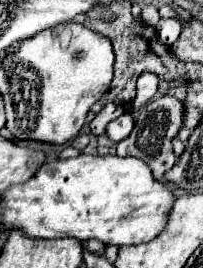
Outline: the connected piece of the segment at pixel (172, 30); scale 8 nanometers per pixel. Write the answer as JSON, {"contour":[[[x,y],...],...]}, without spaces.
{"contour":[[[169,18],[169,20],[159,20],[159,24],[157,24],[157,34],[159,34],[159,38],[161,38],[163,44],[173,44],[173,42],[177,42],[177,38],[179,38],[179,34],[181,34],[181,24],[179,24],[179,20],[173,20],[173,18]]]}

